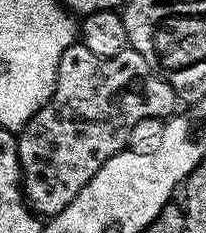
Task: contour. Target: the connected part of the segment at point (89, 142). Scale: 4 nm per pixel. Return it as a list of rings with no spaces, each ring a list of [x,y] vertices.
[[[74,41],[58,63],[53,96],[16,136],[26,203],[41,217],[63,213],[63,209],[79,197],[87,181],[91,181],[91,177],[95,177],[111,157],[128,148],[131,129],[135,129],[139,121],[172,116],[178,110],[177,106],[179,100],[171,85],[139,52],[126,49],[114,56],[96,56],[81,41]]]

